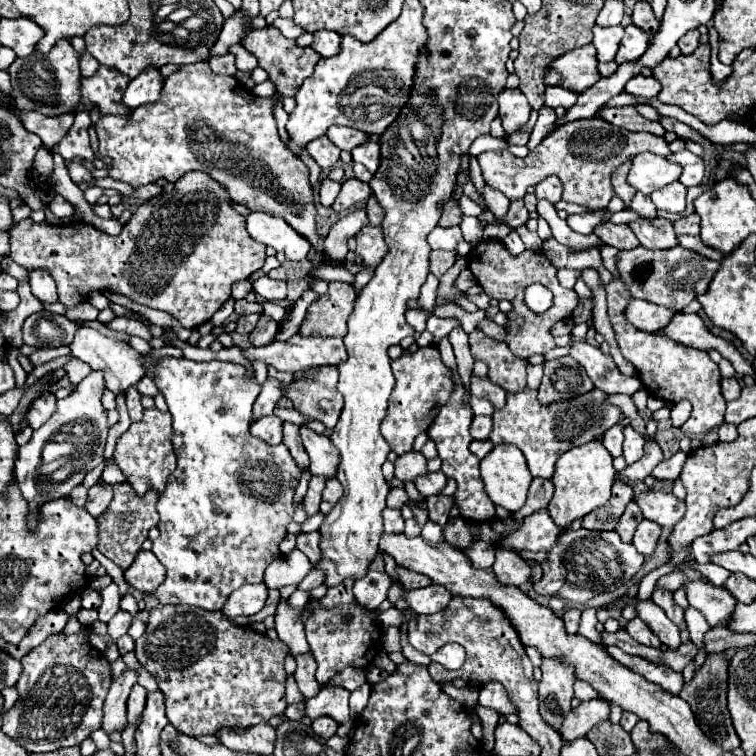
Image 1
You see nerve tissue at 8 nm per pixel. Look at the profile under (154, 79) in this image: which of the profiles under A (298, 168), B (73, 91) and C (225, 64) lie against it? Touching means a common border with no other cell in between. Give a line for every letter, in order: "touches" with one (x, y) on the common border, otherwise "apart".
A: touches (153, 101)
B: apart
C: apart

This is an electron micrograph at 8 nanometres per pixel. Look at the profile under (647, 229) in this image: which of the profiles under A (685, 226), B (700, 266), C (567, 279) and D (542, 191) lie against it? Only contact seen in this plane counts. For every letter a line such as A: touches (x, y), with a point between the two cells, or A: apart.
A: touches (674, 229)
B: touches (658, 249)
C: apart
D: apart

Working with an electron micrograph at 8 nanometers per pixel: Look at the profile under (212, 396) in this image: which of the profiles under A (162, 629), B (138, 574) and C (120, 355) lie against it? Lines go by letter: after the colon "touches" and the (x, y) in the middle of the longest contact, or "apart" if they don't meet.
A: touches (191, 606)
B: touches (164, 569)
C: touches (141, 365)

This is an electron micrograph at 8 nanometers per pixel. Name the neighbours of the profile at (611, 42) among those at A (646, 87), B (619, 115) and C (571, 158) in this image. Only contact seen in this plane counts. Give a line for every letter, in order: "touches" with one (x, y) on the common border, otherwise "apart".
A: apart
B: apart
C: apart

